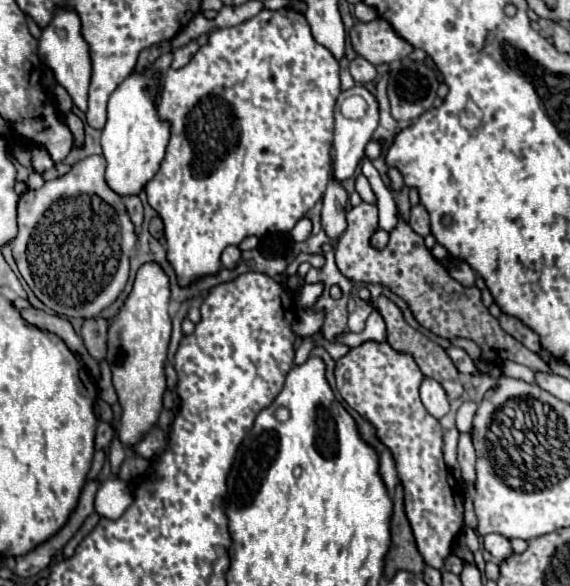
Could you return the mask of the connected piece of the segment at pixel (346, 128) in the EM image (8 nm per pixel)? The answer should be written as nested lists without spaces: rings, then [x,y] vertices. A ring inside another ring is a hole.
[[[355,84],[353,88],[341,92],[337,110],[335,110],[335,142],[333,142],[333,148],[335,148],[333,178],[335,180],[343,182],[355,174],[355,168],[365,154],[365,146],[371,140],[371,136],[377,128],[377,122],[379,122],[379,106],[377,106],[375,96],[365,86]],[[353,94],[359,94],[361,98],[365,98],[365,102],[369,106],[365,116],[359,120],[349,120],[339,112],[341,102]]]

